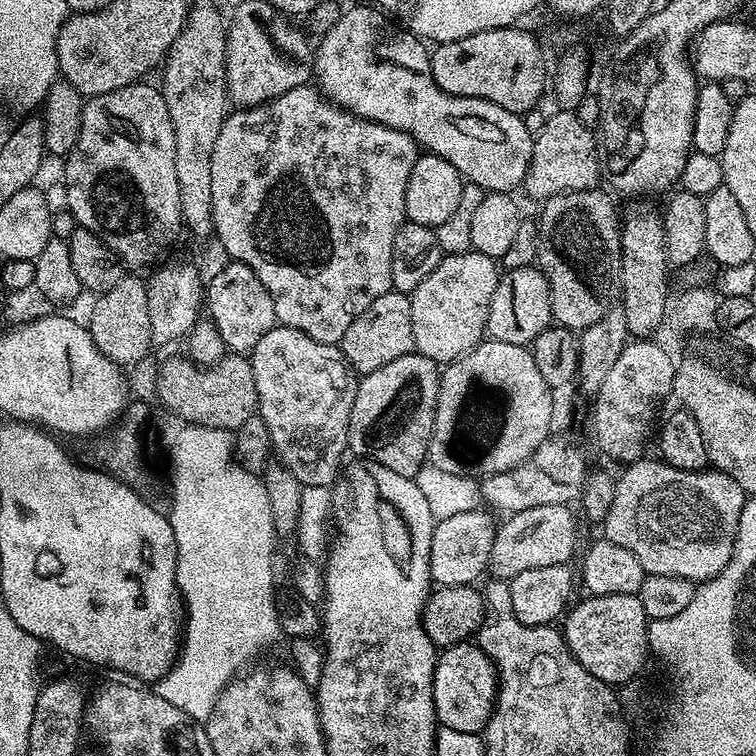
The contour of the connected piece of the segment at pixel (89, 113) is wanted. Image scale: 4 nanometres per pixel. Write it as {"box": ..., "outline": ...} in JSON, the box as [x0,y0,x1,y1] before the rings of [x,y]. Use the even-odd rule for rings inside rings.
{"box":[63,82,182,265],"outline":[[[137,82],[93,96],[82,110],[82,130],[74,150],[63,161],[67,211],[79,227],[90,230],[125,265],[155,265],[159,256],[182,232],[178,174],[174,170],[174,122],[166,110],[163,91],[148,82]]]}

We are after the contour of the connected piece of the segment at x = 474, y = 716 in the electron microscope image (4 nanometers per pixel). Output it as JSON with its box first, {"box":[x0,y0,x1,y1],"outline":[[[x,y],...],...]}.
{"box":[432,644,497,733],"outline":[[[453,644],[437,655],[432,694],[436,718],[443,727],[456,731],[483,733],[488,719],[492,716],[492,708],[496,705],[497,691],[496,668],[479,644]]]}

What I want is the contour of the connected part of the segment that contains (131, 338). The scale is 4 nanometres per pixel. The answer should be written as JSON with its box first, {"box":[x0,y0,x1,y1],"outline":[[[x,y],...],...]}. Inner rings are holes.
{"box":[86,274,153,366],"outline":[[[136,274],[124,275],[113,288],[99,293],[95,297],[96,305],[92,308],[92,317],[86,320],[86,327],[94,340],[94,346],[98,346],[98,350],[102,350],[106,358],[121,366],[138,363],[147,354],[148,348],[153,347],[147,305],[147,283],[132,275]]]}

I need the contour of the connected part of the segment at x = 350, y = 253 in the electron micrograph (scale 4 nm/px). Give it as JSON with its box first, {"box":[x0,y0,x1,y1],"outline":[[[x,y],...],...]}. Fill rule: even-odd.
{"box":[210,84,418,345],"outline":[[[300,84],[281,96],[267,100],[256,108],[233,111],[222,122],[218,142],[214,142],[214,158],[210,158],[210,194],[212,195],[212,223],[215,239],[225,247],[229,257],[237,264],[250,266],[254,274],[270,290],[274,298],[274,314],[285,328],[293,328],[318,342],[339,345],[341,338],[350,330],[350,322],[382,294],[393,291],[392,243],[394,234],[406,223],[406,182],[410,182],[410,170],[418,155],[418,145],[409,132],[394,130],[390,126],[364,120],[353,112],[347,112],[325,98],[319,87]]]}

